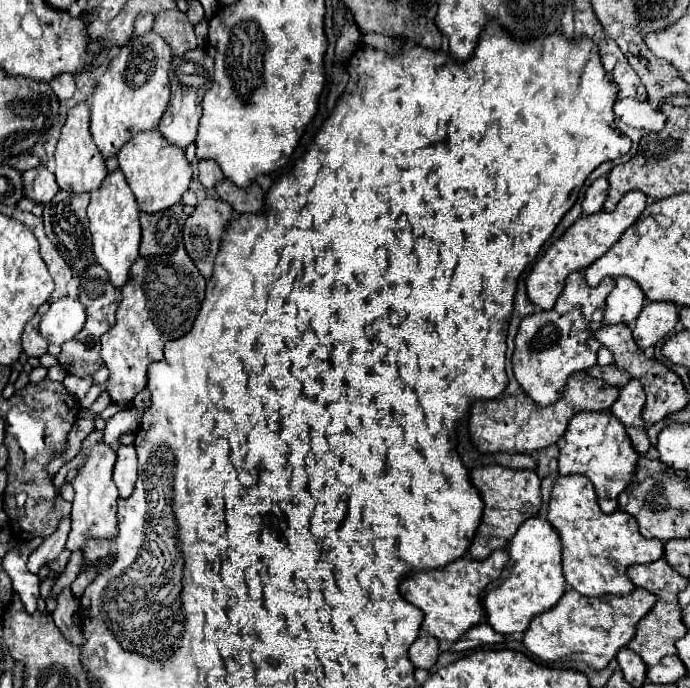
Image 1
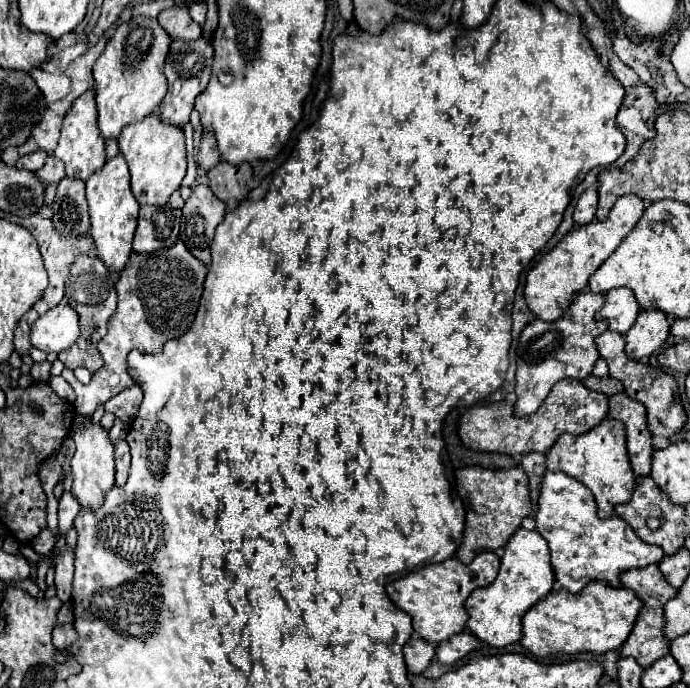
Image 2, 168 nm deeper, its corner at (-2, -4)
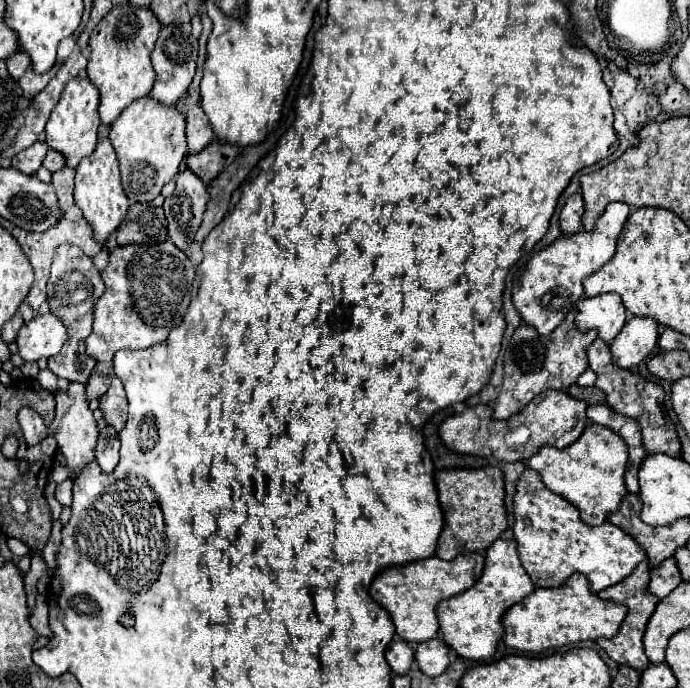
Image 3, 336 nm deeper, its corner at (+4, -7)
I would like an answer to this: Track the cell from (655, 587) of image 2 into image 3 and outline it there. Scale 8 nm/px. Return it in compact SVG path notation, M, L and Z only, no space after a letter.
M642 560L628 578L624 578L622 582L618 582L618 584L614 584L612 588L606 588L606 590L602 590L602 592L598 594L602 600L612 600L612 602L624 604L624 606L628 608L628 614L626 614L626 618L624 618L618 634L612 636L612 638L598 638L598 640L596 640L598 646L604 648L606 654L608 654L614 662L618 662L618 664L628 664L628 666L636 668L638 672L642 672L642 670L648 666L648 658L646 658L644 646L642 646L642 636L644 636L644 628L646 628L646 624L648 624L648 618L652 616L652 612L654 612L654 608L656 608L656 604L658 604L658 598L648 592L648 582L650 582L650 574L648 574L648 572L650 572L648 562Z

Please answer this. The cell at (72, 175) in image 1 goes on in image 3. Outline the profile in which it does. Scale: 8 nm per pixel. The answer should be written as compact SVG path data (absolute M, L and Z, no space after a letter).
M72 78L58 100L58 104L52 108L50 118L46 122L46 144L66 156L66 166L76 168L78 160L90 156L96 148L96 130L100 126L100 116L98 116L98 88L88 80L88 78Z

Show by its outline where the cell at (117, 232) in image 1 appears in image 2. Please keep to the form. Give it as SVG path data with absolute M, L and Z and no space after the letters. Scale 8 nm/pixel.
M116 155L114 159L108 159L104 169L100 173L92 175L86 181L86 199L90 205L90 235L96 243L98 257L104 261L104 265L116 273L122 273L130 253L132 253L132 239L138 225L138 201L134 199L130 191L130 173L128 165L122 155Z

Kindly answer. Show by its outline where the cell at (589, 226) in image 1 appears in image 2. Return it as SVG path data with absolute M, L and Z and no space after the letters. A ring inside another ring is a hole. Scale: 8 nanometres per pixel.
M590 187L580 197L574 219L576 225L548 255L544 255L528 273L526 277L526 289L524 297L530 307L530 311L542 319L542 321L556 321L572 303L574 295L586 289L590 275L616 251L616 247L622 243L622 239L634 229L638 219L644 213L644 201L636 195L624 195L620 197L606 221L594 221L596 219L596 205L598 205L598 189ZM592 221L592 223L590 223ZM588 223L588 225L584 225Z

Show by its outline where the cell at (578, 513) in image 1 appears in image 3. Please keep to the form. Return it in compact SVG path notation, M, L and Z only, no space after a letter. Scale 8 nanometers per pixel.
M526 468L516 484L512 532L518 544L520 562L534 586L540 588L556 588L564 584L568 576L580 572L588 578L590 592L598 594L600 590L630 576L636 564L646 560L646 552L638 548L636 540L626 536L612 522L604 522L602 526L586 526L580 520L580 512L568 500L562 500L558 494L550 492L532 468Z

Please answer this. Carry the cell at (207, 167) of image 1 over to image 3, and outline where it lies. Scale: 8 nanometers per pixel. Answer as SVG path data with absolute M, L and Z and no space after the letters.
M194 104L186 110L186 138L188 138L188 150L200 152L202 148L206 148L206 144L210 144L210 140L214 140L214 132L212 126L208 122L208 118L204 116L204 110L200 108L200 104Z

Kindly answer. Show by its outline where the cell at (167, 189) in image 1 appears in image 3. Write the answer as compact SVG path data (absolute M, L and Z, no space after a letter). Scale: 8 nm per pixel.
M152 96L134 100L110 124L110 142L120 160L122 186L128 200L152 202L160 194L162 186L178 174L178 166L188 152L184 128L186 128L184 114L176 106L160 104Z

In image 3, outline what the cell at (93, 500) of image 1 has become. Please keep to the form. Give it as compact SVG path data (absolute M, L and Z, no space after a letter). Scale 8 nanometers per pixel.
M70 382L66 390L56 390L54 398L56 398L56 416L54 416L54 422L48 426L48 434L56 438L58 448L66 456L66 462L68 462L66 466L72 468L74 472L72 476L78 476L84 464L94 460L94 448L98 440L96 420L86 402L86 386L80 382Z

